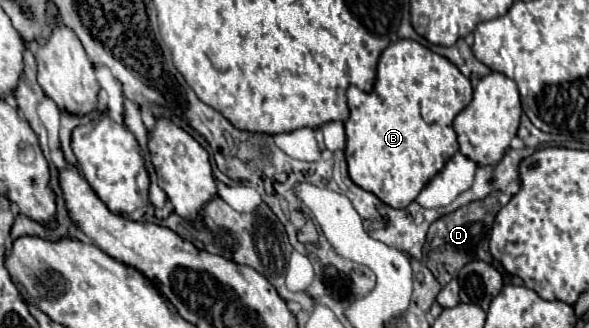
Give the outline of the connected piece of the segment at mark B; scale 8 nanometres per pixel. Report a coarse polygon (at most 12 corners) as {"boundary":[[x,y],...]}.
{"boundary":[[411,39],[347,89],[353,183],[405,209],[459,151],[469,79]]}

